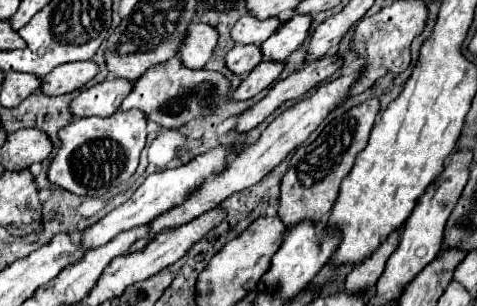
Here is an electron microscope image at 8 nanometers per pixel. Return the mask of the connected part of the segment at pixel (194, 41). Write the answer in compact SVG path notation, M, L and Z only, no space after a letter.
M203 22L189 24L189 32L181 50L181 60L189 68L203 68L213 56L217 42L219 32L215 30L215 26L207 26Z

